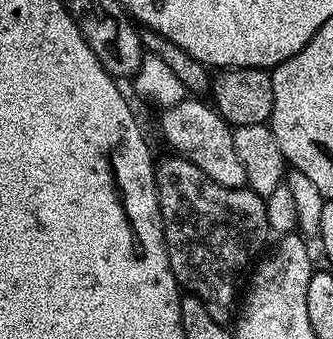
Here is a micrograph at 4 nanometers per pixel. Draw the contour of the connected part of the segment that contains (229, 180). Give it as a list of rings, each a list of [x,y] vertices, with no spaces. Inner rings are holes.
[[[184,100],[162,111],[163,136],[172,146],[176,155],[188,158],[207,178],[212,178],[225,188],[243,188],[247,186],[245,168],[241,168],[241,159],[237,157],[237,148],[233,148],[233,130],[227,121],[216,112],[214,106],[203,100]]]

